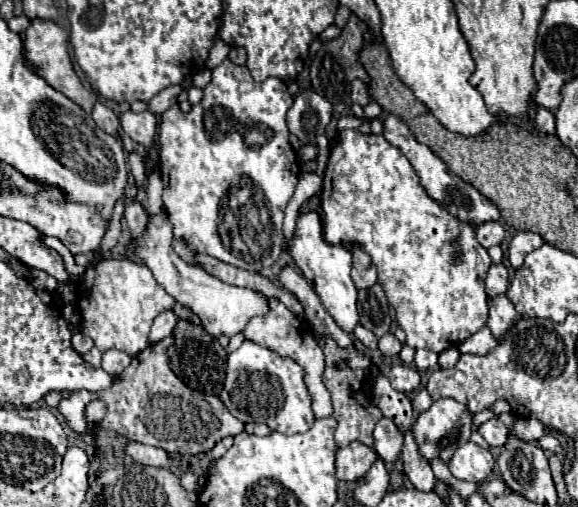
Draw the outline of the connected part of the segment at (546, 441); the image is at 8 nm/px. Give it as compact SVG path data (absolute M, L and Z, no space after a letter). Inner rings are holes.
M547 434L547 436L546 435L542 436L538 440L538 443L543 448L543 450L548 450L554 453L562 452L562 447L559 441L550 434Z

